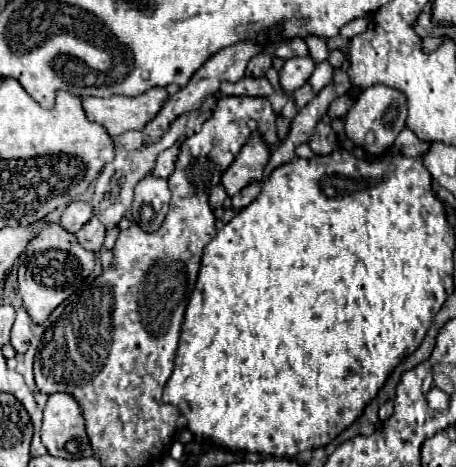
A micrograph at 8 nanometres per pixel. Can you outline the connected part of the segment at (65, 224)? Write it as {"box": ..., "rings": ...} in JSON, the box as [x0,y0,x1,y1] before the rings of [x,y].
{"box":[60,202,92,232],"rings":[[[70,202],[60,216],[60,226],[68,232],[78,232],[92,216],[92,206],[88,202]]]}

